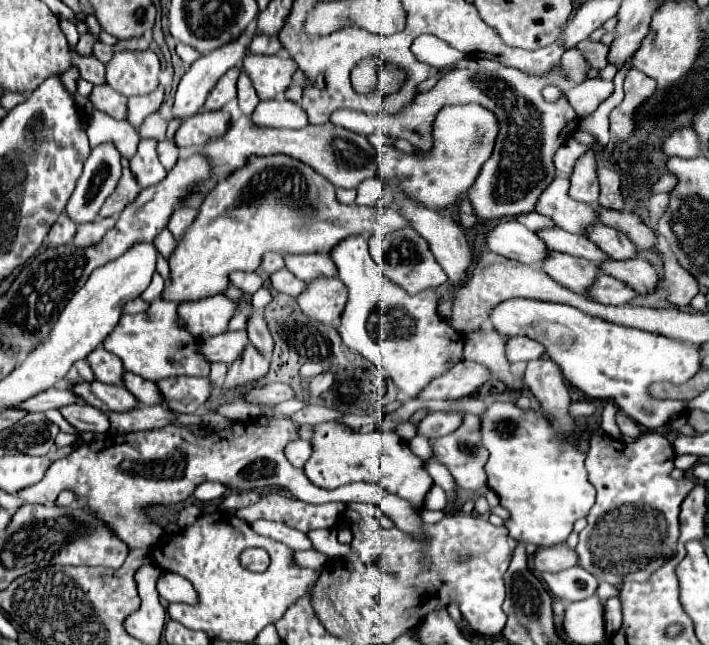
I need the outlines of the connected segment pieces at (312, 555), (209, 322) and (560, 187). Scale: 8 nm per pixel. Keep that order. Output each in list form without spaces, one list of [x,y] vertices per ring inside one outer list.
[[[309,549],[309,551],[293,551],[293,561],[297,567],[303,569],[323,569],[329,563],[329,557],[319,553],[317,549]]]
[[[223,295],[209,297],[209,301],[185,301],[177,307],[181,327],[197,339],[213,337],[227,331],[227,323],[235,313],[235,303]]]
[[[555,177],[541,193],[535,211],[553,219],[553,223],[569,233],[583,233],[587,225],[597,221],[593,205],[569,197],[569,179]]]

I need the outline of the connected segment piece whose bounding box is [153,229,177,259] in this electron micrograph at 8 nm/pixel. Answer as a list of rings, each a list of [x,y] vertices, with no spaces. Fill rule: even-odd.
[[[165,229],[163,233],[159,233],[159,237],[157,237],[153,243],[155,243],[155,247],[159,249],[159,253],[161,253],[165,259],[169,259],[169,253],[177,247],[173,235],[171,235],[167,229]]]

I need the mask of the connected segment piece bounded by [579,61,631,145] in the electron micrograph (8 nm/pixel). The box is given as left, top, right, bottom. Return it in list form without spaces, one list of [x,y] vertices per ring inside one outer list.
[[[629,61],[621,71],[617,71],[617,75],[615,75],[615,79],[613,79],[615,91],[611,93],[611,97],[605,99],[605,101],[597,107],[595,113],[591,113],[589,117],[585,117],[585,119],[579,123],[579,127],[581,127],[583,131],[591,133],[593,137],[597,137],[597,141],[599,141],[601,145],[607,145],[607,141],[609,141],[609,113],[623,101],[623,75],[625,75],[625,69],[629,69],[629,67],[631,67],[631,61]]]

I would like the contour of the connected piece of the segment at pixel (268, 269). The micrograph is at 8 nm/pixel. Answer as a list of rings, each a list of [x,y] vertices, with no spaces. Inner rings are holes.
[[[265,253],[265,257],[261,259],[261,271],[265,271],[265,273],[273,273],[281,267],[285,267],[285,265],[283,265],[283,257],[279,253]]]

